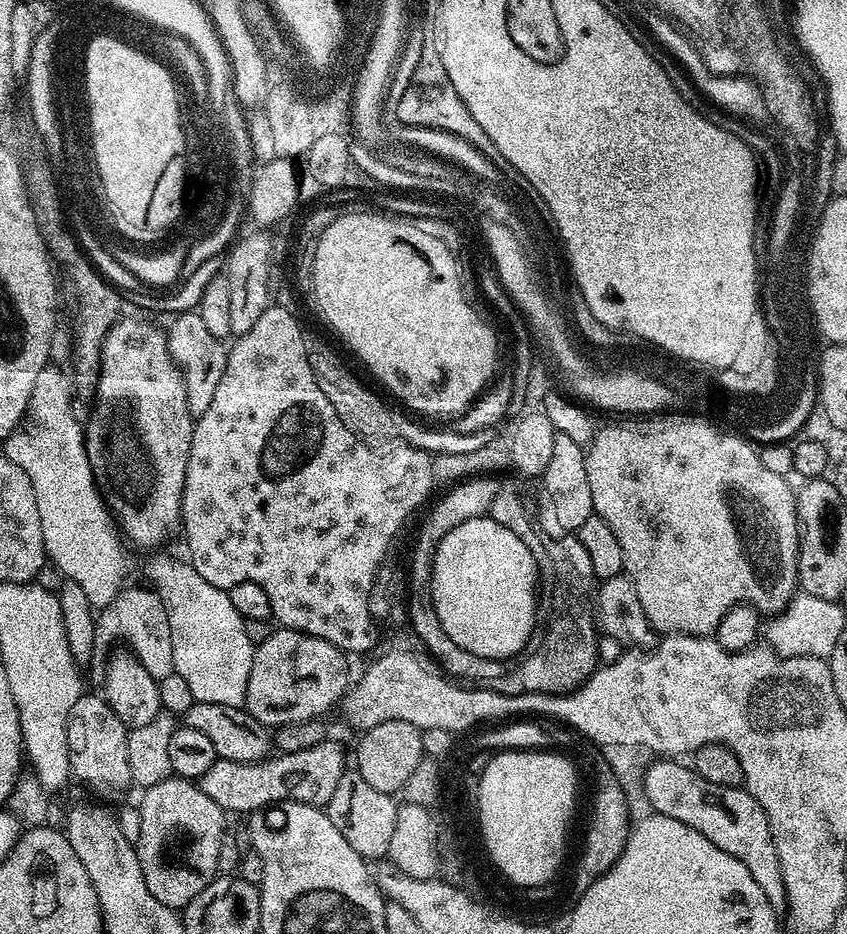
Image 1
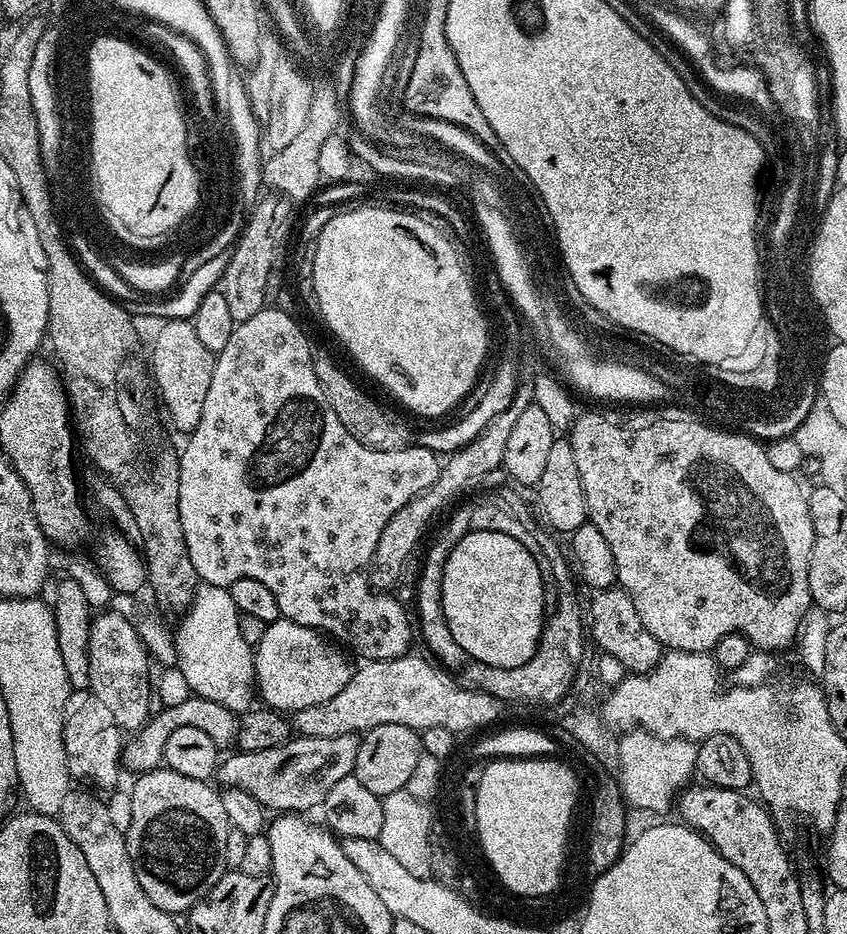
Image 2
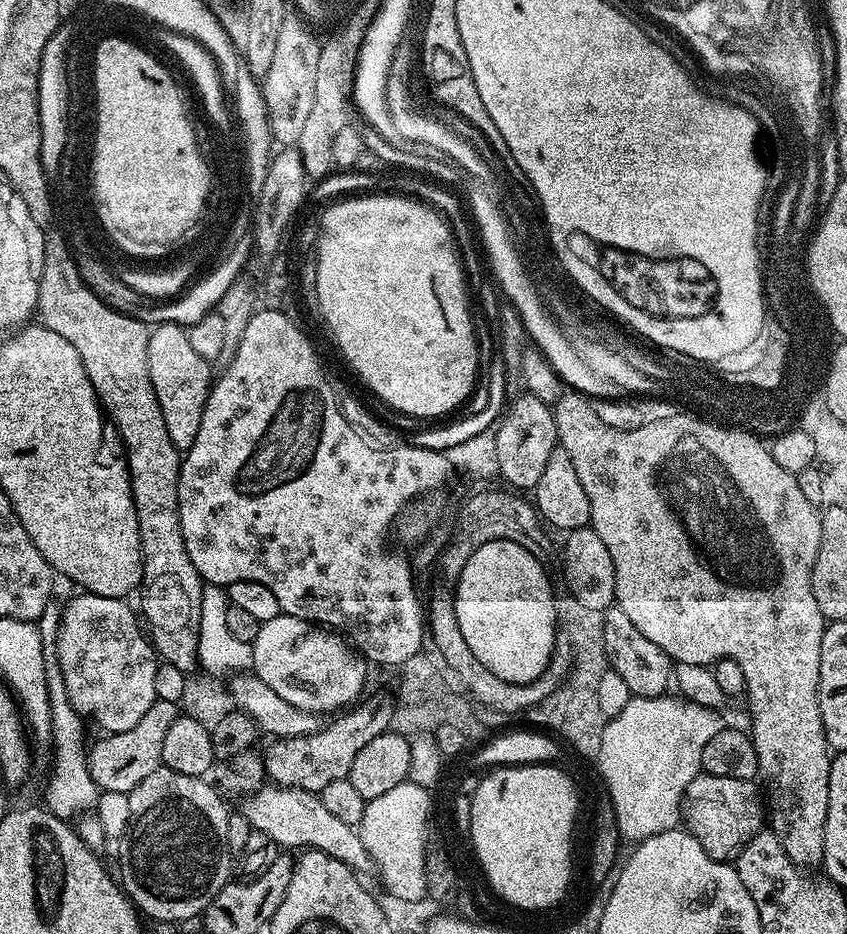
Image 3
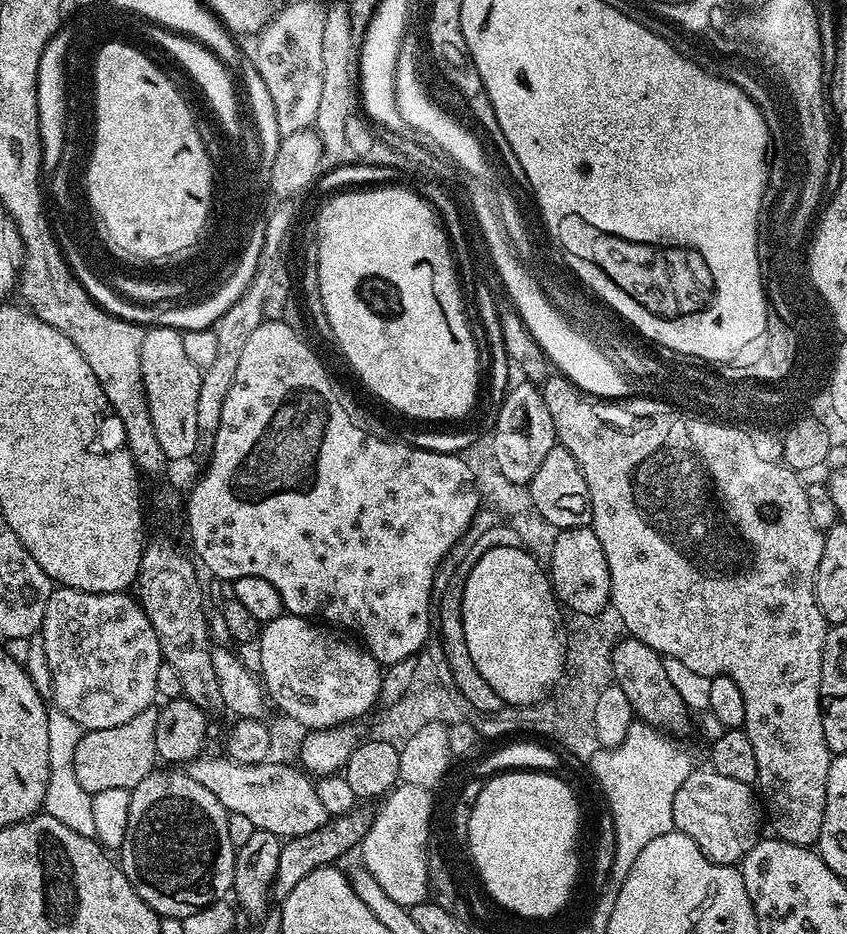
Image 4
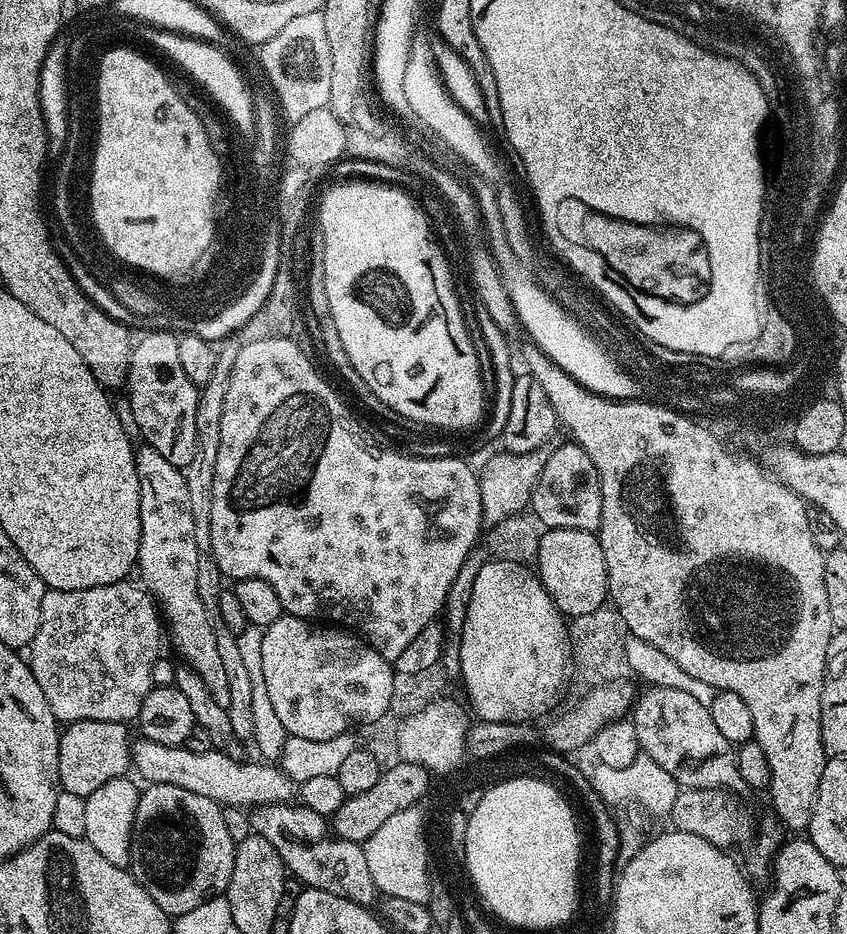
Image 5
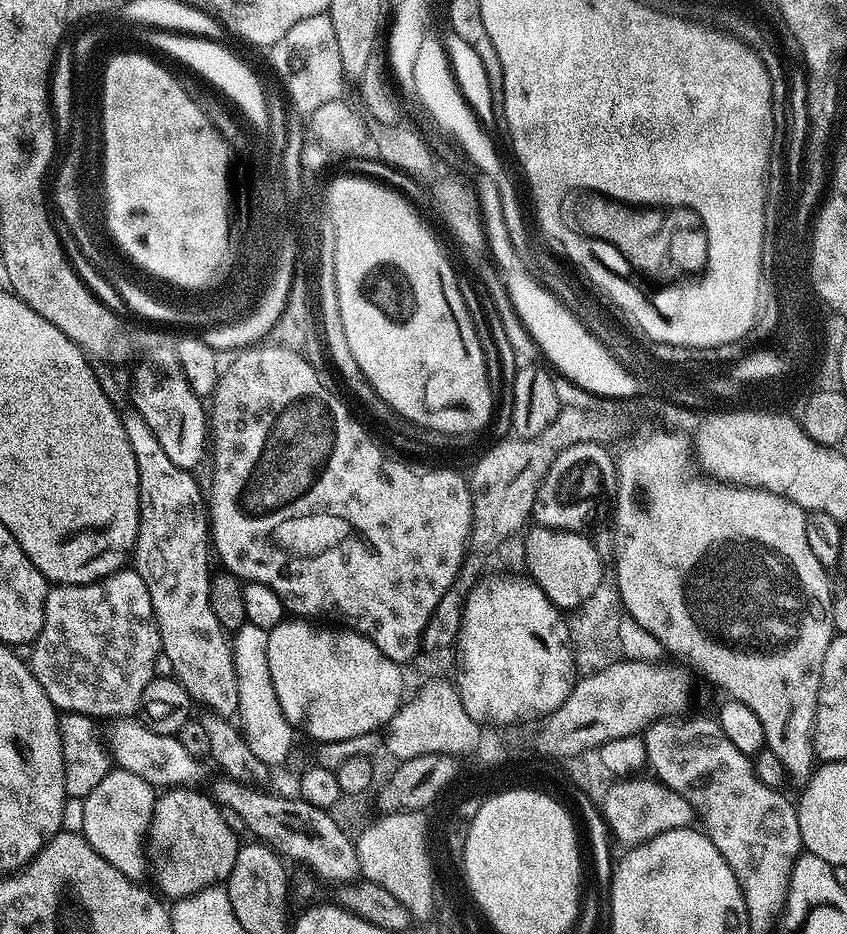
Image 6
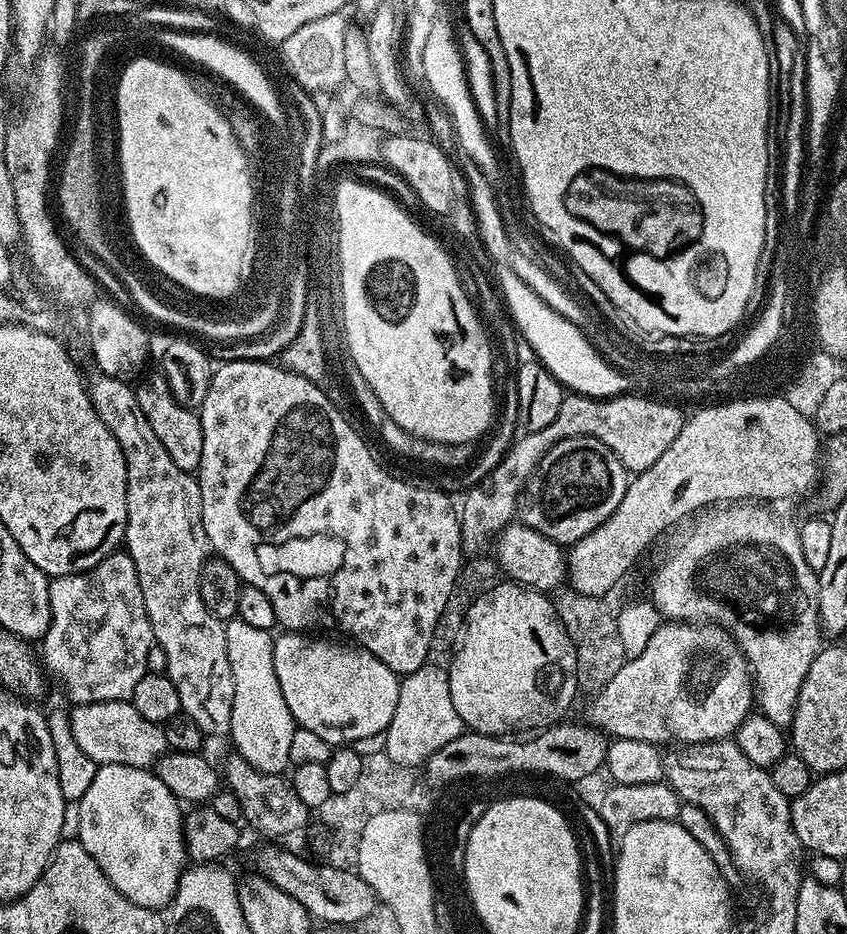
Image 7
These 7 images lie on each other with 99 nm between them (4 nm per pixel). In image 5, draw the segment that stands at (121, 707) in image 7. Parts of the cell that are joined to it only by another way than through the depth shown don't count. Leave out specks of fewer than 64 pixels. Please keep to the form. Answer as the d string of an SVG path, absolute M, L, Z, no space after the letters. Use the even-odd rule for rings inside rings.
M137 739L132 745L132 768L148 784L182 786L190 794L202 794L218 805L232 804L251 810L261 804L283 804L294 796L294 783L283 769L268 762L239 764L241 761L227 752L213 750L198 754L186 746L162 745L161 742Z

